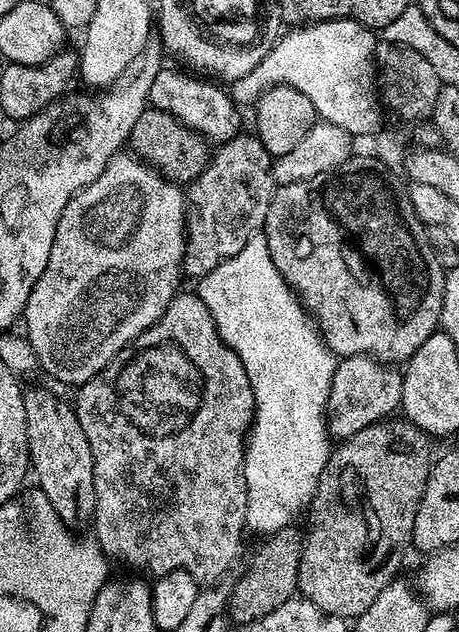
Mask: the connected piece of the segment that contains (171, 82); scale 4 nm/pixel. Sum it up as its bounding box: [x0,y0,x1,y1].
[149,69,243,144]

